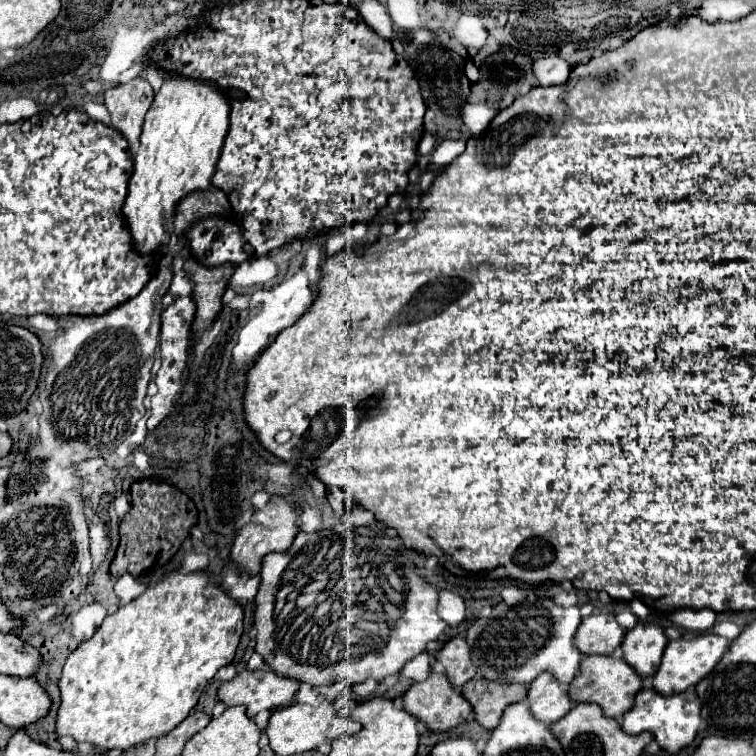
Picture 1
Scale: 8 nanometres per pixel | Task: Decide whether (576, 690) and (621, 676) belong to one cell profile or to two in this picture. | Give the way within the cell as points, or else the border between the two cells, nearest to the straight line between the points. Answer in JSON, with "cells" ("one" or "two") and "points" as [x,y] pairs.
{"cells":"one","points":[[615,674]]}

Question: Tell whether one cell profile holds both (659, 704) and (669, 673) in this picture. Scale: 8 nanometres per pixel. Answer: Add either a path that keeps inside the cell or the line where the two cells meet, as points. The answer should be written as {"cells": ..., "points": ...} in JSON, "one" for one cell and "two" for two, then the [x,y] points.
{"cells":"two","points":[[650,684],[653,689],[656,689],[661,695],[666,696],[683,693],[683,691],[687,691],[687,689],[695,688]]}

